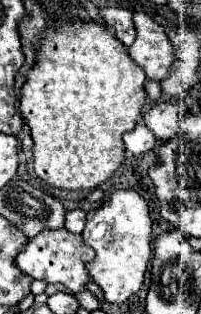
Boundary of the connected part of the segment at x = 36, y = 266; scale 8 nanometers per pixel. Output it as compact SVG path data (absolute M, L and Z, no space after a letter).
M58 229L58 231L46 231L40 233L38 237L30 239L26 249L16 257L18 267L34 277L34 279L42 279L46 283L58 283L64 285L72 295L78 295L82 291L86 291L88 283L90 283L90 275L86 265L95 257L96 253L91 248L85 245L82 241L82 235L74 235L66 229Z

